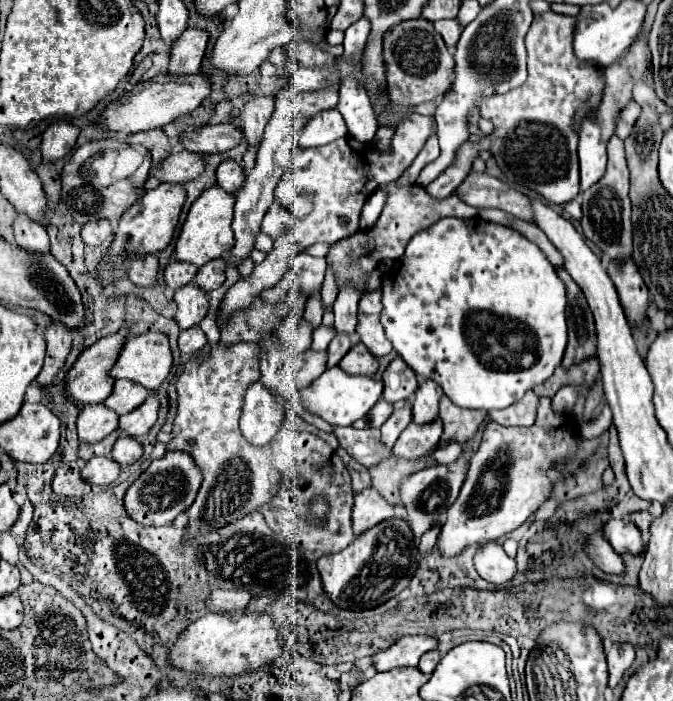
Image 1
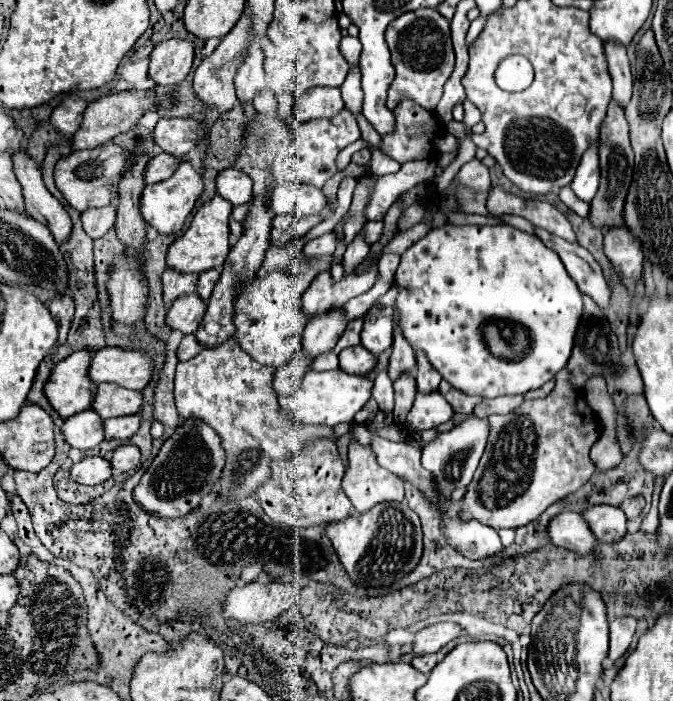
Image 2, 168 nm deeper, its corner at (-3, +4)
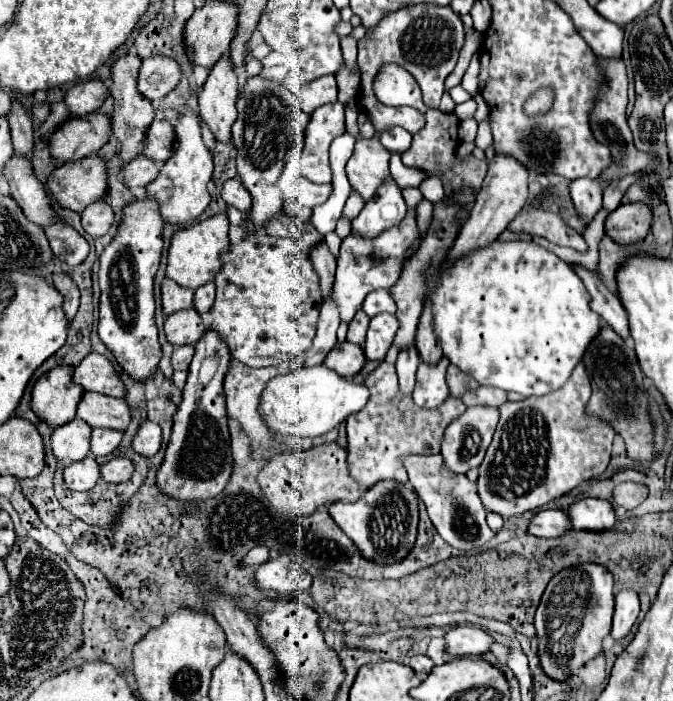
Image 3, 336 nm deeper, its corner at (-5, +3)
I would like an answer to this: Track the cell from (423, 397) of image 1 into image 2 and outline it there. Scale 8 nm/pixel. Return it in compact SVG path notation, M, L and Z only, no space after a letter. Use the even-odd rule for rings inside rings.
M417 350L415 356L417 356L415 380L417 380L419 392L431 392L431 390L437 390L437 386L439 386L439 382L441 382L441 374L429 364L427 356L425 356L421 350Z

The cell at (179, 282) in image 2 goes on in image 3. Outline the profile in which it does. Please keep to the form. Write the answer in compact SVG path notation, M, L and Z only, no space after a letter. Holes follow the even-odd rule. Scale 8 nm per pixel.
M169 277L163 279L161 293L163 293L163 313L165 315L171 315L175 311L181 311L181 309L187 309L187 307L193 305L193 293L195 291L177 285Z

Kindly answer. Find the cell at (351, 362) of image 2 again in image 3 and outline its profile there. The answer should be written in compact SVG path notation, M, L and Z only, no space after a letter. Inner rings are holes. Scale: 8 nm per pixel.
M343 341L343 343L337 343L335 349L327 355L325 365L329 369L335 369L339 375L351 379L365 367L365 361L367 359L365 359L361 345L351 345Z

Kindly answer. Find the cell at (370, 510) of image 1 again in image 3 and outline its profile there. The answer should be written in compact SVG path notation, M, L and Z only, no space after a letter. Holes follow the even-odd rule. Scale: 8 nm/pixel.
M381 363L371 375L367 375L365 385L371 393L367 405L359 413L355 413L355 417L347 419L349 473L363 491L387 479L393 479L397 483L407 483L407 473L399 463L399 457L439 453L439 441L443 437L445 427L459 415L463 415L467 407L463 405L463 401L455 401L455 397L449 397L443 403L443 409L437 411L417 409L411 397L403 397L399 393L395 365L389 363Z

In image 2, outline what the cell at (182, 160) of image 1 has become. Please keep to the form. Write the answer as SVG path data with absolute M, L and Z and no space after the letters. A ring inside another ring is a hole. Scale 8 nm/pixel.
M165 152L155 154L153 160L149 160L149 164L145 168L145 182L147 184L155 184L155 182L161 182L161 180L169 178L175 172L175 168L177 168L179 162L181 162L179 158L169 156Z

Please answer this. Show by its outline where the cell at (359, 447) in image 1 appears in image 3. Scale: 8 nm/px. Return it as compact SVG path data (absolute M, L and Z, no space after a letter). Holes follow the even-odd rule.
M407 455L401 459L401 463L409 473L409 483L425 503L431 523L451 547L463 553L477 553L495 535L485 521L487 513L479 501L477 485L471 483L465 475L459 477L457 473L443 469L443 459L439 455Z

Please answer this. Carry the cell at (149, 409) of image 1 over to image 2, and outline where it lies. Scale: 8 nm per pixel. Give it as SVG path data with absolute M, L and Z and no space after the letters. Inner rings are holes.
M121 416L121 418L109 418L105 420L105 440L127 440L139 430L141 416Z

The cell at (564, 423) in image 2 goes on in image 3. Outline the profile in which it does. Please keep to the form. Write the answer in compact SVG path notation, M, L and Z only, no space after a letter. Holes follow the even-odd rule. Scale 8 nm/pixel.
M579 363L561 389L543 397L527 397L525 401L519 403L507 401L507 405L499 407L501 419L493 435L493 441L487 449L487 455L479 467L479 479L477 479L479 489L477 493L487 511L497 513L503 519L511 519L515 515L523 515L525 511L533 511L553 499L559 499L561 495L569 493L583 481L603 475L603 471L609 465L615 429L603 419L593 417L585 411L589 397L591 397L589 377L583 363Z

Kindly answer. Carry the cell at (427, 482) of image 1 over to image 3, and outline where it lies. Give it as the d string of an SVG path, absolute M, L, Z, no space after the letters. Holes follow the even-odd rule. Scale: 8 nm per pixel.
M467 407L467 411L445 429L445 435L441 439L443 465L453 473L467 473L469 469L477 469L485 457L489 443L491 443L497 421L499 421L497 409L487 409L487 407L471 409L471 407Z

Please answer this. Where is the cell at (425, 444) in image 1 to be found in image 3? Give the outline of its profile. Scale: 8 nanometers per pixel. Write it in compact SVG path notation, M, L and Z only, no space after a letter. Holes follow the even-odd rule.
M441 359L439 365L419 365L413 401L421 409L439 409L445 403L449 395L449 389L445 383L447 365L449 365L447 359Z

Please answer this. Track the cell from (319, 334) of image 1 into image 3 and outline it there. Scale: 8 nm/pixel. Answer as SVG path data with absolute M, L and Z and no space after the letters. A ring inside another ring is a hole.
M375 289L375 291L371 291L371 293L365 297L361 309L363 309L369 317L375 317L375 315L381 313L381 311L395 313L395 301L391 299L389 289Z

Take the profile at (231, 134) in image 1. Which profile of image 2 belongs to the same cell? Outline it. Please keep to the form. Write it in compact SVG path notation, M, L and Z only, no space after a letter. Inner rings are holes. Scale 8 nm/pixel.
M159 118L157 126L153 128L155 146L177 158L183 158L201 140L201 122L193 118Z

